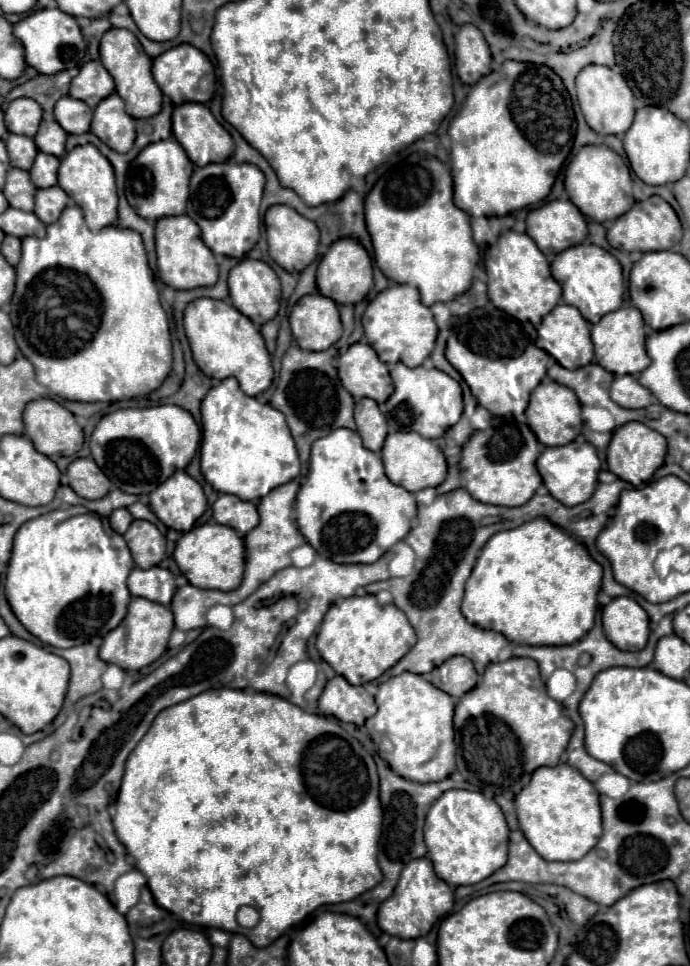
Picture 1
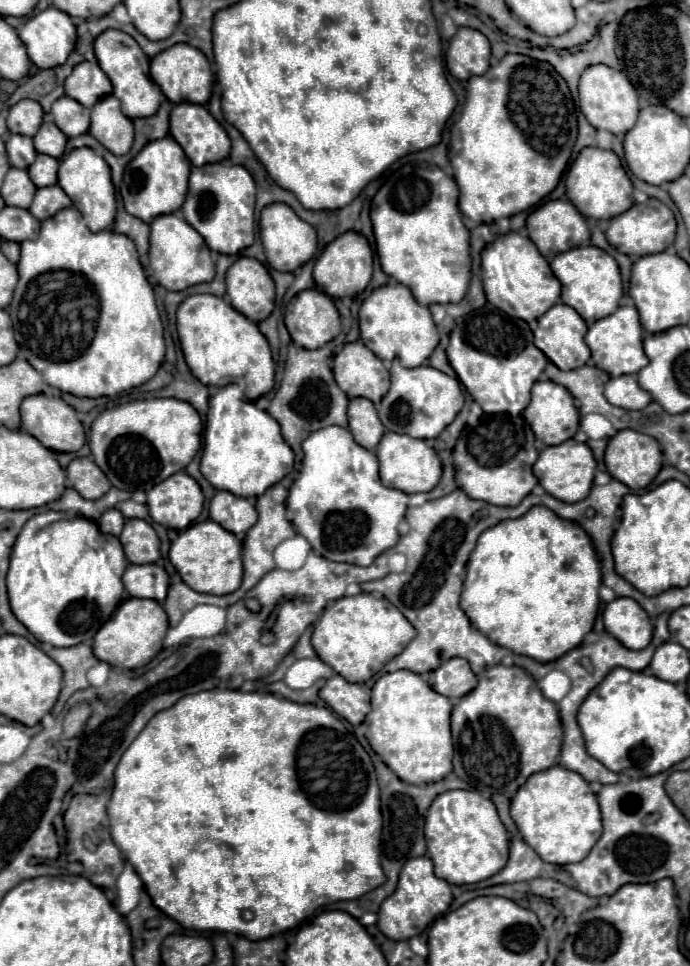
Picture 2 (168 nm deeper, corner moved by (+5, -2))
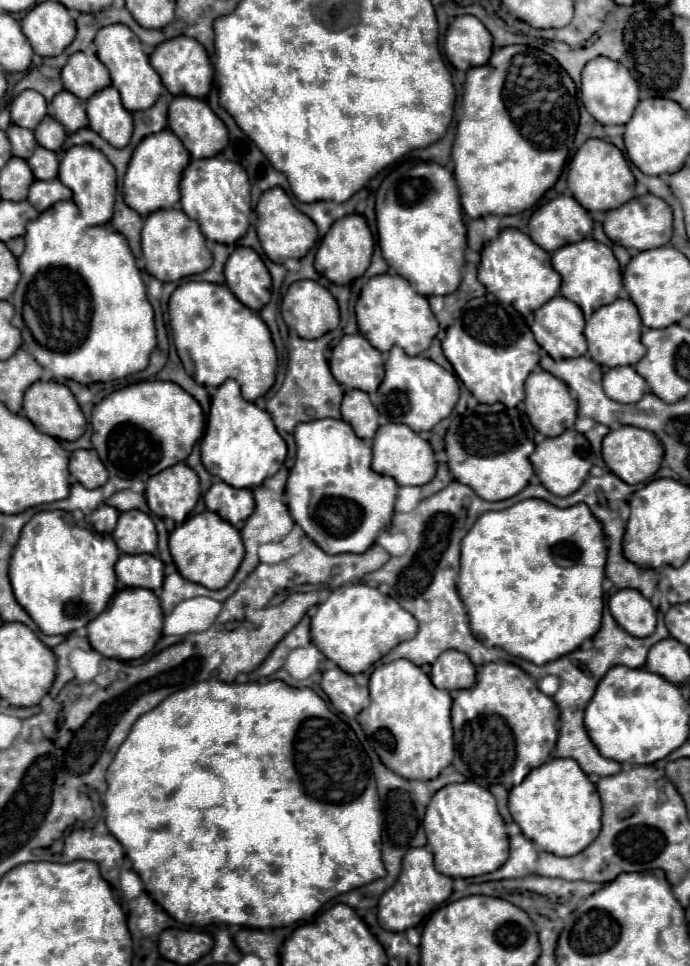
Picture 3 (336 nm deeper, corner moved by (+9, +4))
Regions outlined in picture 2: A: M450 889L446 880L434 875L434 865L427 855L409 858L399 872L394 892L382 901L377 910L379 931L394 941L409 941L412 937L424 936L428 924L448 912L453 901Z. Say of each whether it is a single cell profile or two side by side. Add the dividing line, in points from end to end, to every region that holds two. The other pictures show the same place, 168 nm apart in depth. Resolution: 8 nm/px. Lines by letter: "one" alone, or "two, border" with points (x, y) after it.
A: one

